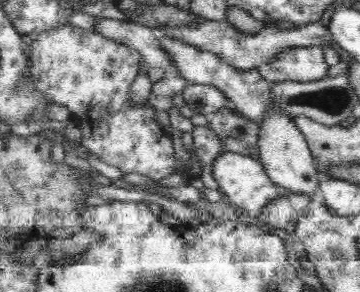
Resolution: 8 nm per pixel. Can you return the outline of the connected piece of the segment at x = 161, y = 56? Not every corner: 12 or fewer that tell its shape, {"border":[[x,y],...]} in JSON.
{"border":[[96,18],[95,32],[136,49],[149,68],[175,71],[149,26]]}

